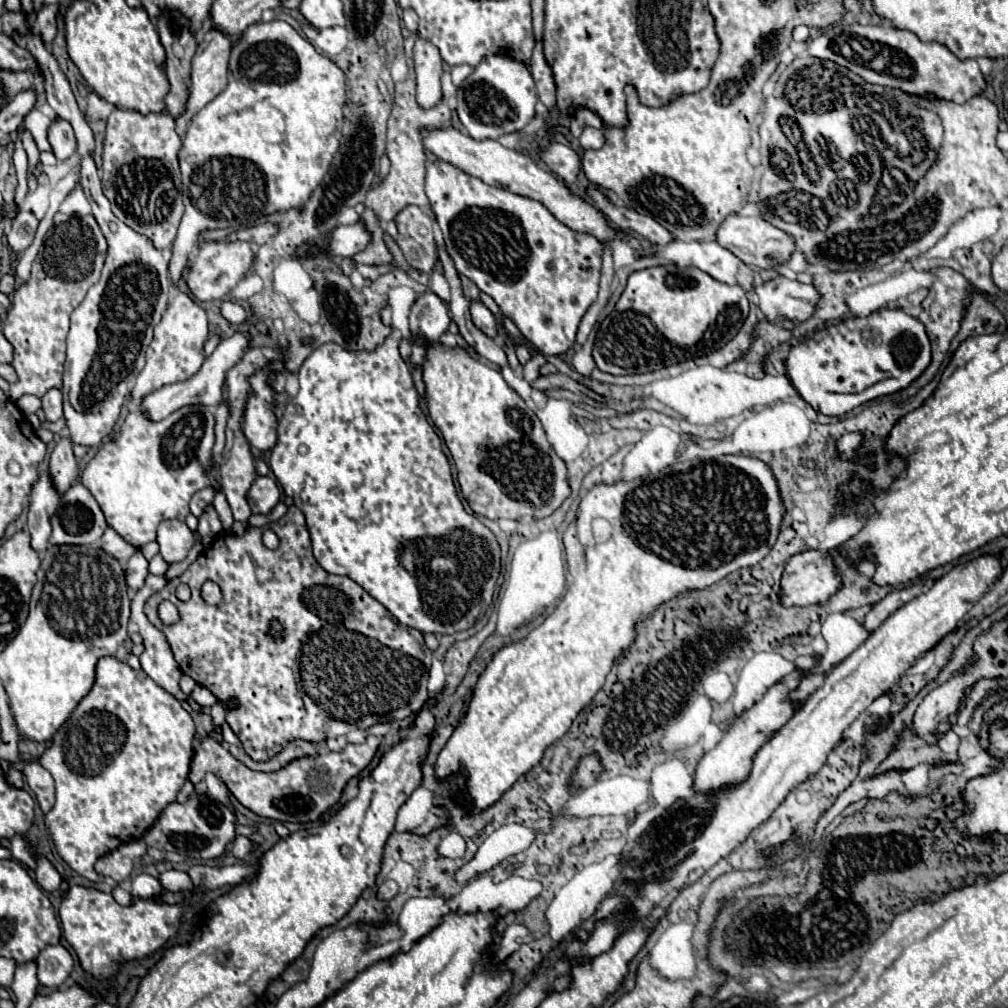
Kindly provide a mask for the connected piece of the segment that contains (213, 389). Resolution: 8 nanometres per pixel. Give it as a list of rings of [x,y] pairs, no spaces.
[[[235,332],[231,338],[225,338],[211,356],[205,358],[203,366],[199,368],[199,372],[189,378],[189,380],[183,380],[183,382],[177,382],[177,384],[171,384],[171,386],[163,386],[161,390],[149,394],[143,398],[143,404],[141,408],[147,412],[147,416],[151,420],[163,420],[167,418],[171,412],[187,406],[187,404],[205,404],[205,406],[217,406],[223,398],[223,380],[225,380],[225,374],[241,362],[241,358],[245,356],[247,348],[249,348],[249,342],[251,342],[251,334],[249,332]]]

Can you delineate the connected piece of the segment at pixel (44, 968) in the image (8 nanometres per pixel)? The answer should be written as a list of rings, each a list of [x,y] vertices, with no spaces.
[[[61,944],[43,948],[43,952],[39,952],[37,978],[43,986],[47,988],[61,986],[71,974],[71,970],[73,970],[73,956]]]

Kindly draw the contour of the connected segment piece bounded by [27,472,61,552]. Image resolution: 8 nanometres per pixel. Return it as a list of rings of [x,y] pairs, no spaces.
[[[45,472],[39,482],[33,486],[31,492],[31,506],[29,506],[29,534],[31,534],[31,548],[35,552],[43,552],[47,548],[51,536],[51,516],[59,504],[59,494],[53,488],[51,476]]]

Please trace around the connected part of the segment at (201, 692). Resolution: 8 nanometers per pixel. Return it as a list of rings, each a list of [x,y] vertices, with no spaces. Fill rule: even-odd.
[[[195,686],[193,692],[191,692],[191,698],[193,698],[199,706],[203,706],[203,708],[211,708],[211,706],[217,702],[217,698],[215,698],[207,688],[203,688],[203,686]]]

